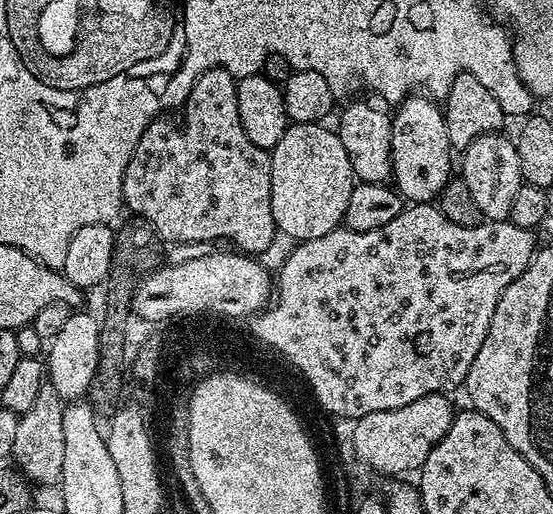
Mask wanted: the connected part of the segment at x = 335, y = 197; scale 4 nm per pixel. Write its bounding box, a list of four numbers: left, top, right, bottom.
[270,122,356,242]

